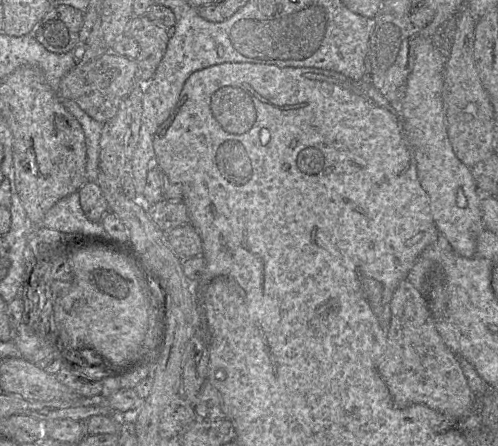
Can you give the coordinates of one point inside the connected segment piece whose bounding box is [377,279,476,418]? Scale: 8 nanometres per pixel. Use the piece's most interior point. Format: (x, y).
(417, 367)

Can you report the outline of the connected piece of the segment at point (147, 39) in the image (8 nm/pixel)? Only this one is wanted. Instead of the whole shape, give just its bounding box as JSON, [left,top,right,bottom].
[128,15,171,82]

